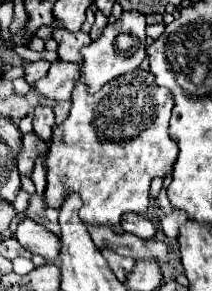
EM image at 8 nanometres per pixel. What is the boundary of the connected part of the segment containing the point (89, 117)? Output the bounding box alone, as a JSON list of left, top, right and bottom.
[44,71,178,225]

